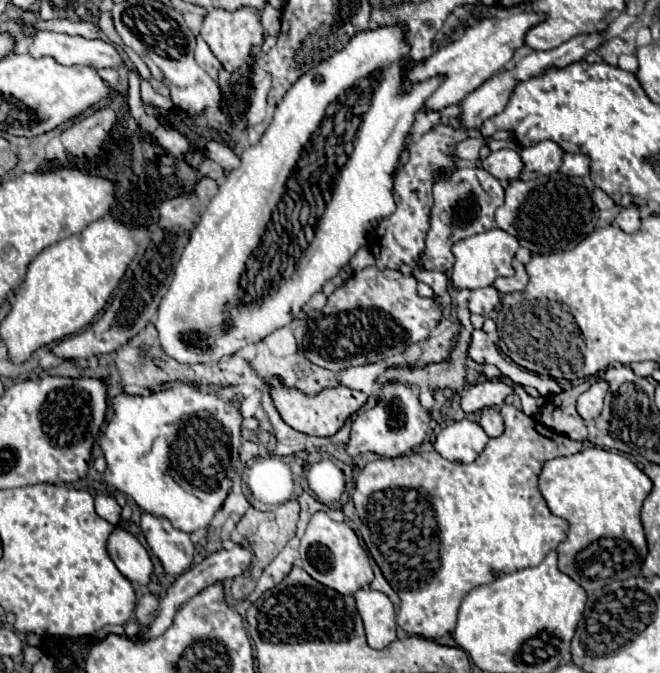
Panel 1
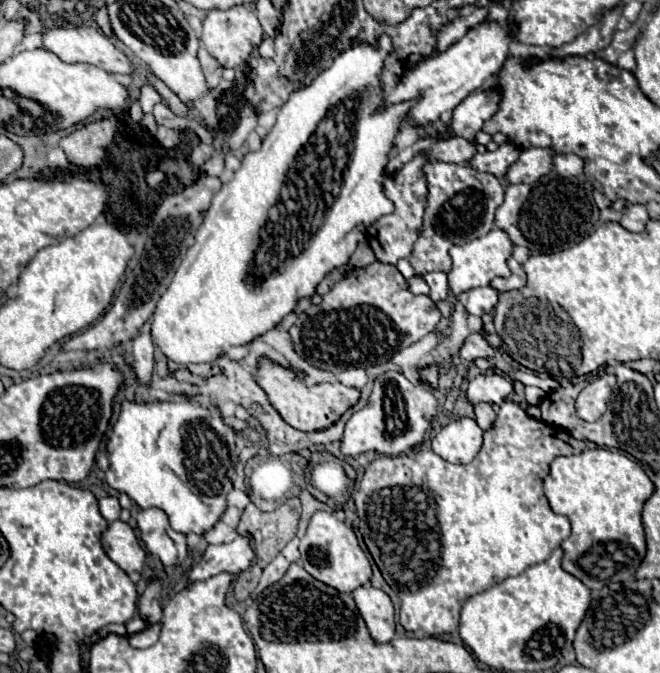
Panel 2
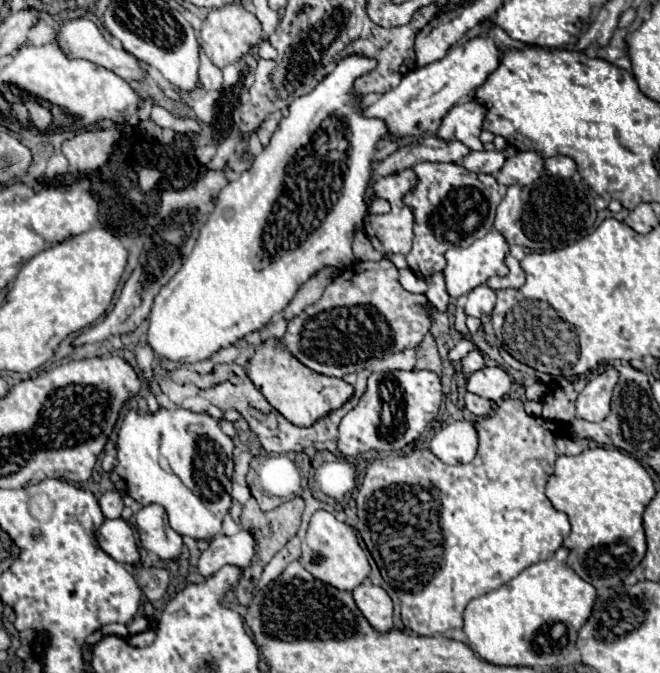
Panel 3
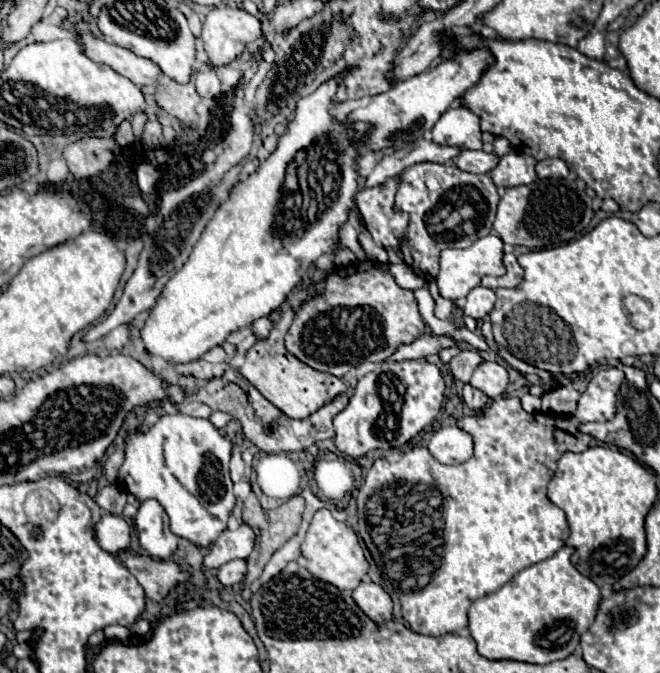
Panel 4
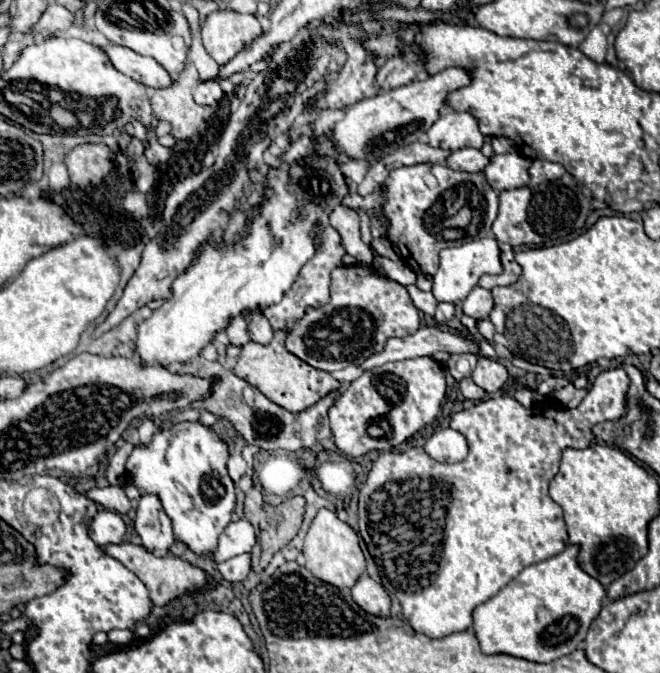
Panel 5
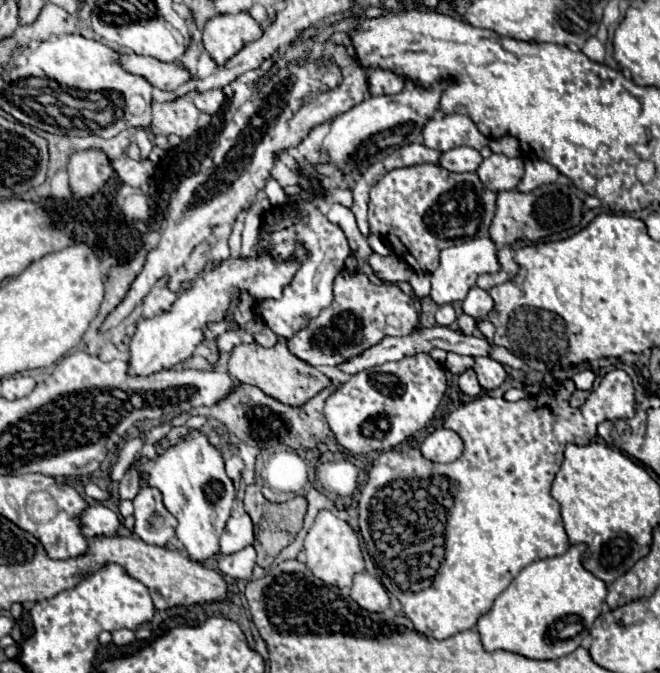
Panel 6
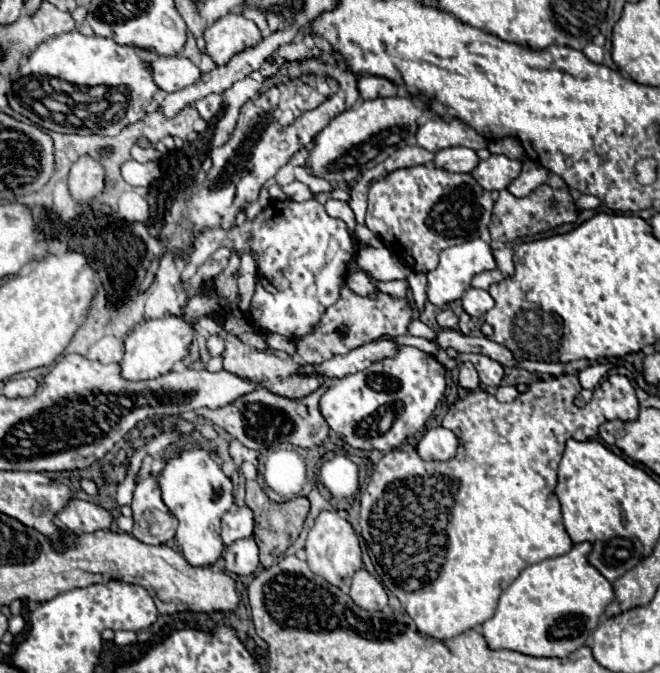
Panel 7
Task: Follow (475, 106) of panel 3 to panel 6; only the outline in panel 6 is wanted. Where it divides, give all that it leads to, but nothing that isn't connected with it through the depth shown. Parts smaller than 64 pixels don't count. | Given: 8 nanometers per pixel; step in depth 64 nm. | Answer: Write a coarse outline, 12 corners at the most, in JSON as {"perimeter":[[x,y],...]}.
{"perimeter":[[440,109],[424,128],[434,150],[470,146],[482,150],[488,138],[464,114]]}

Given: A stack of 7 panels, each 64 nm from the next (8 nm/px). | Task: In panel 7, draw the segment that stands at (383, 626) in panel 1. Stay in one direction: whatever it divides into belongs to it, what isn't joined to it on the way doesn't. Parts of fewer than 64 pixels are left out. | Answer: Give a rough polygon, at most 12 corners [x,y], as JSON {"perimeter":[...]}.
{"perimeter":[[366,568],[354,574],[350,598],[364,610],[382,610],[386,590]]}

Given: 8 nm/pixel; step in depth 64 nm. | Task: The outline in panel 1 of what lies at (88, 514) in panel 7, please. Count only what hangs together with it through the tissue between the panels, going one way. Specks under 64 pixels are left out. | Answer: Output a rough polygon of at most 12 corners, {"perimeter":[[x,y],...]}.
{"perimeter":[[116,526],[108,552],[130,582],[146,586],[154,574],[146,548]]}

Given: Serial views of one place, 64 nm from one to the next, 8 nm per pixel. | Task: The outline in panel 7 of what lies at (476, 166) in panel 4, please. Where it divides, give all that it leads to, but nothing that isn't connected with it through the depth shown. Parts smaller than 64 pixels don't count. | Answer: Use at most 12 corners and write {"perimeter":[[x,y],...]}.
{"perimeter":[[464,146],[436,152],[434,166],[472,172],[478,154]]}

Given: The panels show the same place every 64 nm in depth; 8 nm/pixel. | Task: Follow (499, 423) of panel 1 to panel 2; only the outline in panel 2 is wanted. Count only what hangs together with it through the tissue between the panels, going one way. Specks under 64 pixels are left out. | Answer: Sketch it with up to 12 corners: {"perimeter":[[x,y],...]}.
{"perimeter":[[476,404],[476,422],[482,430],[492,428],[496,412],[490,404]]}

